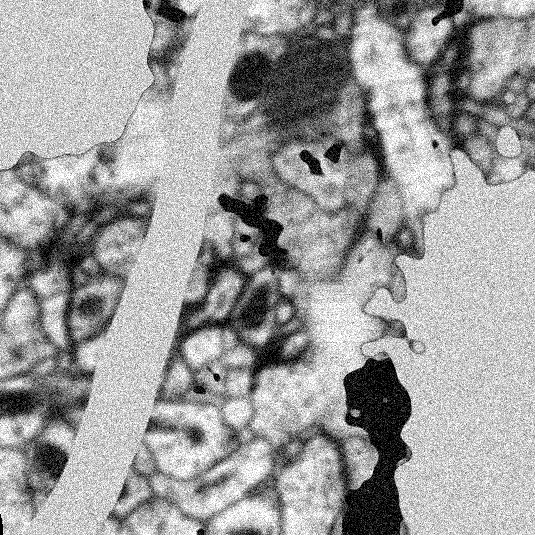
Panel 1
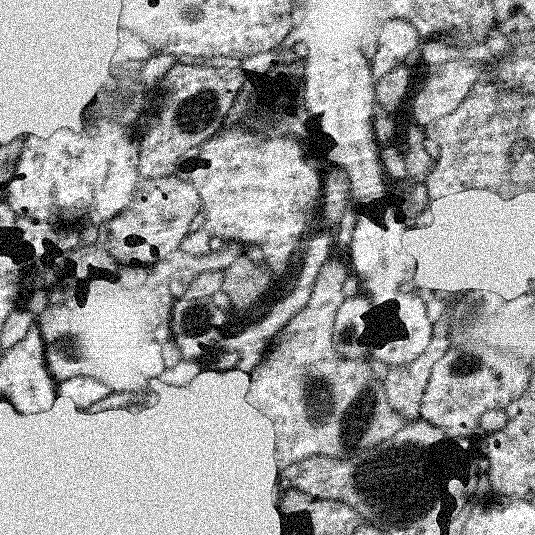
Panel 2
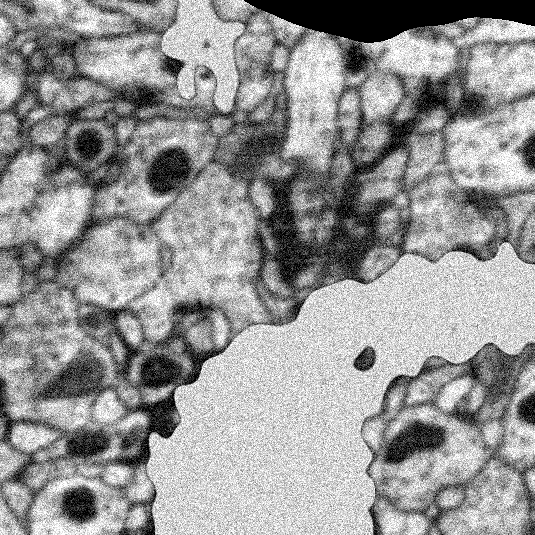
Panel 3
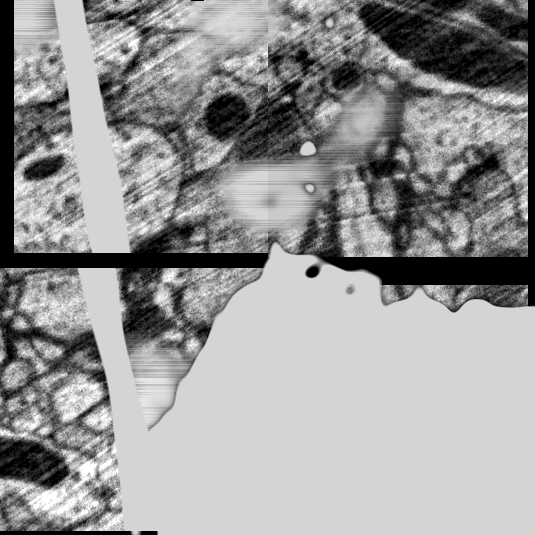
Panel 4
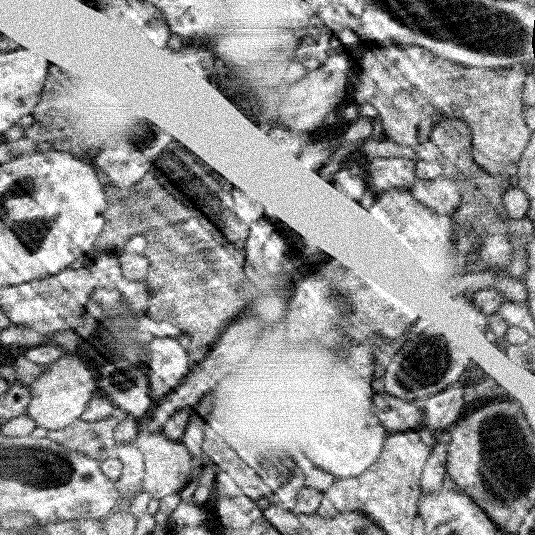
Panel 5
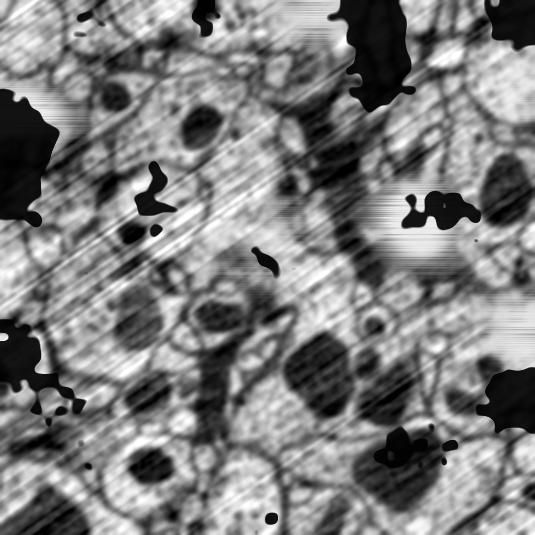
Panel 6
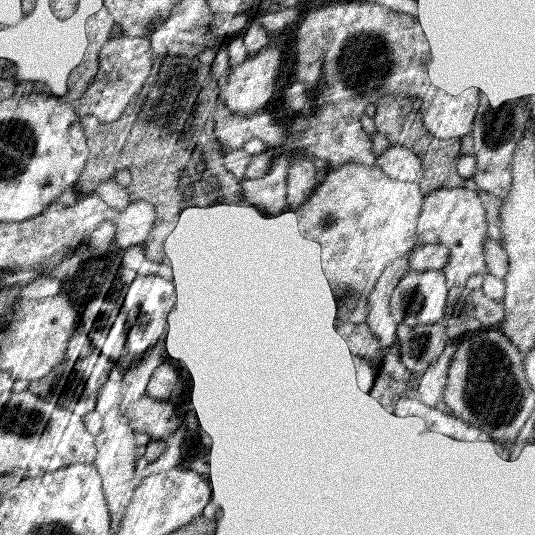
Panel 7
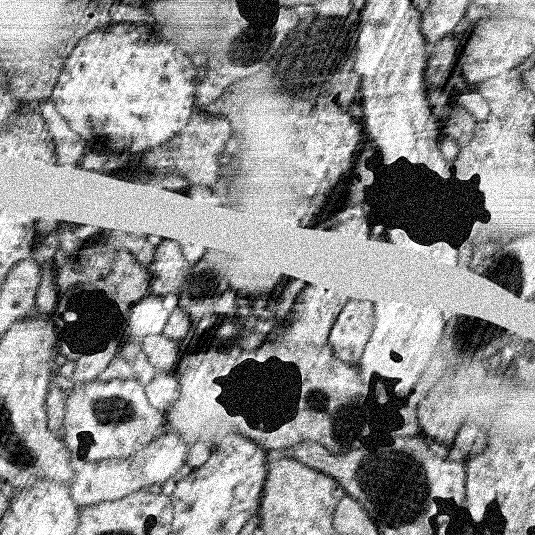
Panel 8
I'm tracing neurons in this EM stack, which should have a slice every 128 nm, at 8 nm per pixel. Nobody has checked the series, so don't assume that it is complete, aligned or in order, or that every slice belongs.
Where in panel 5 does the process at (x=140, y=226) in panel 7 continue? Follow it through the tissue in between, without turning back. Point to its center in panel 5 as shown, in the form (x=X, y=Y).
(x=61, y=303)

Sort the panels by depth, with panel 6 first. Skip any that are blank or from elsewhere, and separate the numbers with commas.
6, 3, 2, 8, 1, 4, 5, 7

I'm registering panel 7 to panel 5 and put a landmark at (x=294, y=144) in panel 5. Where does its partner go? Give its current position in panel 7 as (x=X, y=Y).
(x=247, y=117)

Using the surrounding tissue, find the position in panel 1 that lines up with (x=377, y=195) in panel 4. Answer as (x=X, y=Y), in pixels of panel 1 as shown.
(x=428, y=127)

